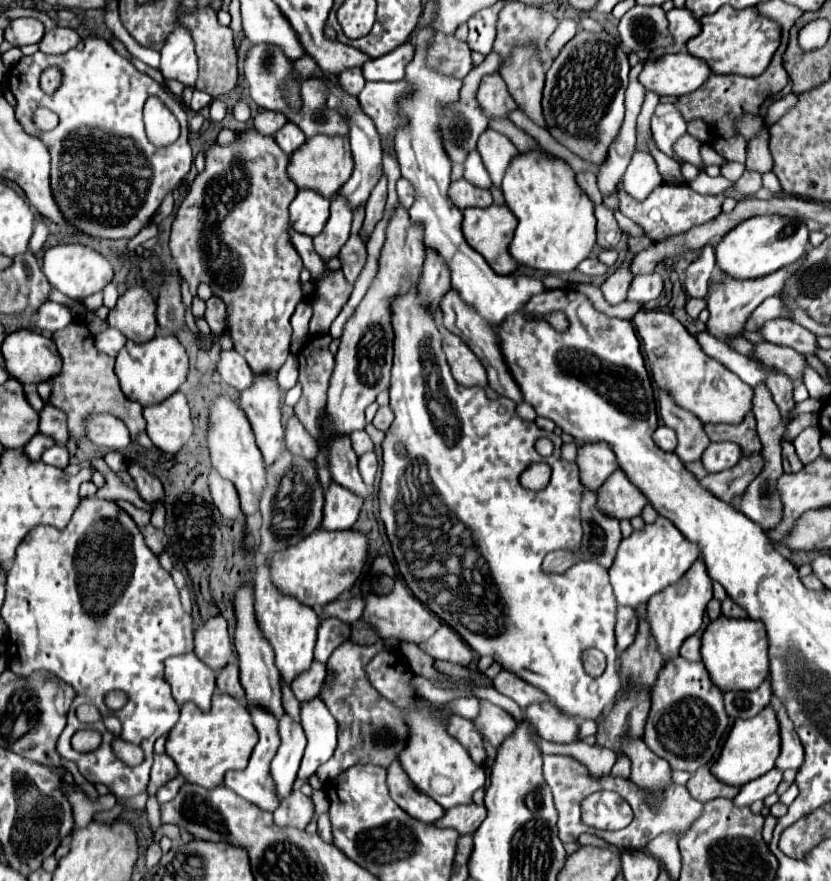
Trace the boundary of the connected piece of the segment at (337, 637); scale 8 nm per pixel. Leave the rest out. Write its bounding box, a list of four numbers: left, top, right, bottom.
[314,618,350,662]

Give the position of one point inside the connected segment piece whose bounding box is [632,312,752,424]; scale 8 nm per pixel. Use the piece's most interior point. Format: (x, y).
(698, 383)

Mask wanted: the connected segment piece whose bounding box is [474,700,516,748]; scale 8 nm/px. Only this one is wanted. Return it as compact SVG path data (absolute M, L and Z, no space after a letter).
M480 700L480 702L482 702L480 716L474 720L474 724L480 730L480 734L486 736L494 744L494 748L498 748L500 742L514 730L516 722L506 710L498 708L486 700Z

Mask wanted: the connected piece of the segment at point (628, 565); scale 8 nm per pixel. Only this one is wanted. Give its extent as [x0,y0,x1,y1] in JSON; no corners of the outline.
[610,516,698,608]

